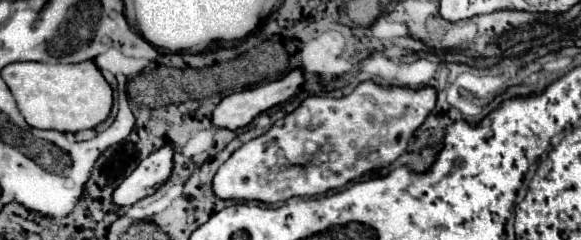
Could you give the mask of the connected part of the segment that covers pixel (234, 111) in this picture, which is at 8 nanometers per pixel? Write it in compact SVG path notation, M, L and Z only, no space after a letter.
M293 70L281 80L225 96L213 110L211 122L215 128L239 130L247 126L257 114L291 98L301 84L303 84L301 70Z

